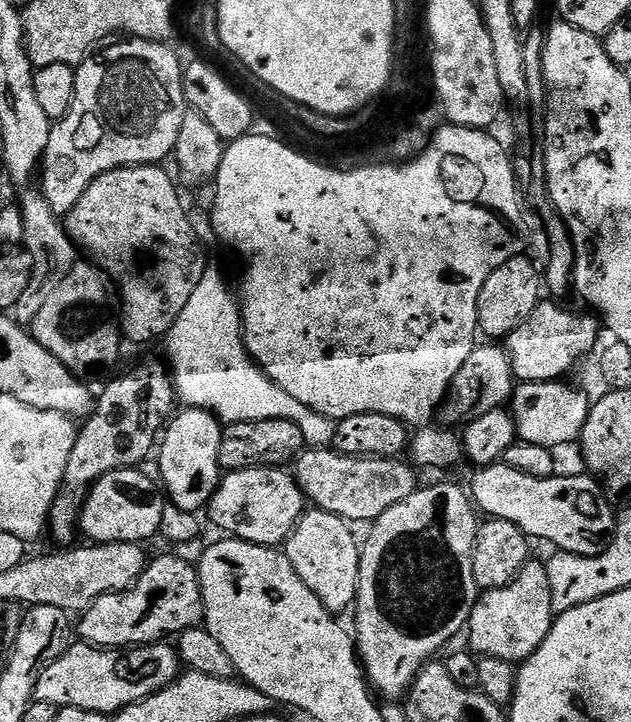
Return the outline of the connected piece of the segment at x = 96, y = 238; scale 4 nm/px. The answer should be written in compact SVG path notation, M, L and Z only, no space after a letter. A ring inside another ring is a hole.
M133 164L129 168L114 168L94 178L88 186L86 192L78 198L78 202L73 206L72 211L66 217L66 231L77 245L81 244L86 251L89 252L91 259L96 262L102 261L103 267L107 270L111 277L114 277L115 283L118 285L118 300L120 292L120 300L124 305L118 308L118 323L122 329L123 335L128 336L132 340L156 340L167 337L172 331L174 322L182 314L182 310L186 306L186 302L190 302L190 294L194 294L194 290L198 286L198 282L202 282L206 265L204 265L204 252L200 249L198 241L198 233L192 229L192 217L189 209L184 209L184 204L180 201L181 189L178 187L177 181L172 180L163 172L163 167L154 164ZM104 240L116 240L116 244L112 244L104 252Z

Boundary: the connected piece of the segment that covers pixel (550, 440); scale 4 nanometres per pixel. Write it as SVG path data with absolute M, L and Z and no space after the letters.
M560 380L521 383L512 393L510 411L516 420L516 435L525 444L559 450L563 444L575 445L586 426L590 399L584 392Z

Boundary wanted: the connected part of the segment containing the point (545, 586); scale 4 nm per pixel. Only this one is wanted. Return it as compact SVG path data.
M532 558L514 582L501 588L489 588L477 599L468 619L466 637L472 643L470 648L473 653L505 660L516 666L529 660L534 650L546 642L553 619L548 569L541 561L539 564L536 558Z

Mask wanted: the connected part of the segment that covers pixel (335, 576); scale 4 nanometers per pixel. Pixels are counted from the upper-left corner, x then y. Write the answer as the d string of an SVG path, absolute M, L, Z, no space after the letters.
M313 507L305 511L282 545L282 551L290 566L294 566L298 578L302 578L302 582L306 582L310 590L314 590L322 606L326 606L326 610L333 614L341 614L340 612L355 605L360 585L362 544L359 539L356 541L352 528L353 525L338 514Z

